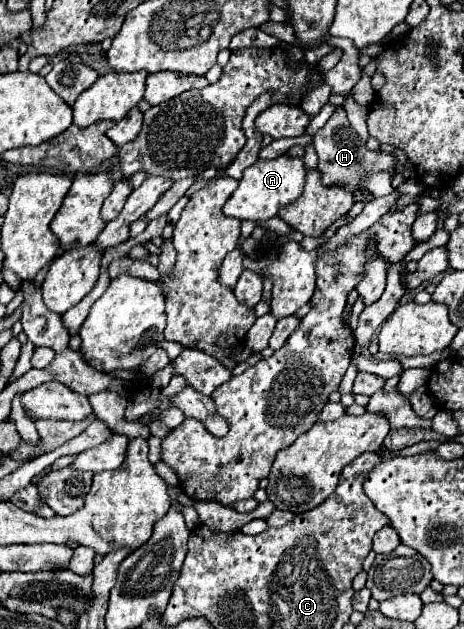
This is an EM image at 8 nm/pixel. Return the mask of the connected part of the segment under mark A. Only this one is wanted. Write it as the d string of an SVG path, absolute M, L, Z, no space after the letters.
M280 155L276 159L260 159L244 171L244 177L238 183L238 189L224 205L224 215L236 217L240 221L266 221L278 213L280 207L296 201L304 189L306 169L300 157Z

